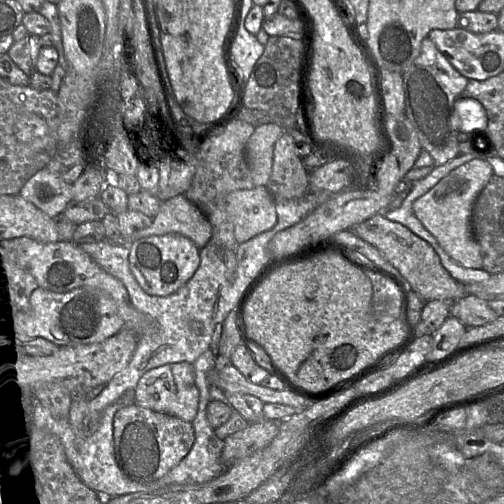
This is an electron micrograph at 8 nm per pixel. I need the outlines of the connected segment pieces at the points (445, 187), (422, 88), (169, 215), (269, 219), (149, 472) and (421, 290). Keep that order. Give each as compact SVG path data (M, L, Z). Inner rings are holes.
M473 159L451 171L412 205L415 216L424 227L437 239L446 253L465 268L483 267L480 246L472 233L471 218L479 193L493 175L493 168L487 160Z
M429 37L422 40L418 57L402 73L402 78L405 115L413 124L422 149L430 153L435 166L443 165L459 155L460 118L455 102L466 88L469 79L451 65Z
M177 195L168 201L161 202L158 214L149 227L136 232L132 240L147 236L161 236L177 233L189 238L201 249L212 237L212 227L201 210L187 199L185 195Z
M266 186L230 192L225 197L225 210L234 226L234 235L238 244L272 229L277 223L275 200Z
M133 404L118 410L113 418L114 457L123 475L134 482L156 482L190 451L195 435L192 423Z
M378 213L348 230L352 230L358 237L376 247L399 271L409 289L417 293L424 302L430 300L455 302L469 295L466 293L465 284L451 277L442 266L439 256L425 240L404 225L387 219L383 214Z

